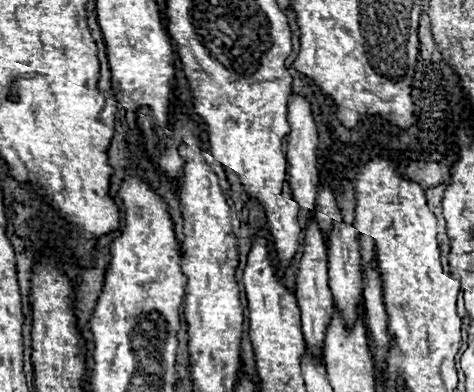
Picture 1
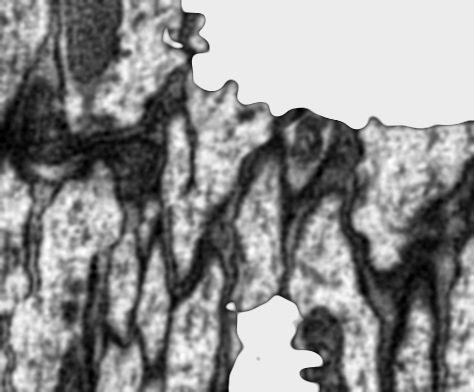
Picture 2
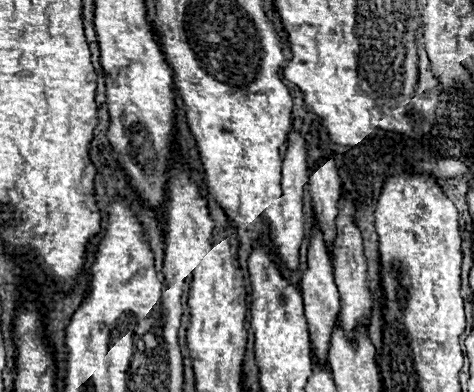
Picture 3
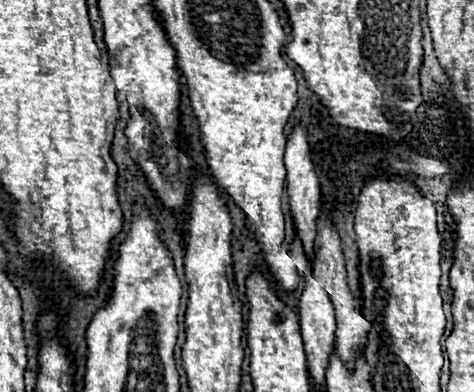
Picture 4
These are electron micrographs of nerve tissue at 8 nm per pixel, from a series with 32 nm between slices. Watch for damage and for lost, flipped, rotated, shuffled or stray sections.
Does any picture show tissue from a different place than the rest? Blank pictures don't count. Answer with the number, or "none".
none

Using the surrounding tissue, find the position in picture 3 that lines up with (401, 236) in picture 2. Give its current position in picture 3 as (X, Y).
(47, 239)

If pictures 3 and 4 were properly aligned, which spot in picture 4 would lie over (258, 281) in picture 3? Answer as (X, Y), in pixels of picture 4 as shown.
(254, 300)

